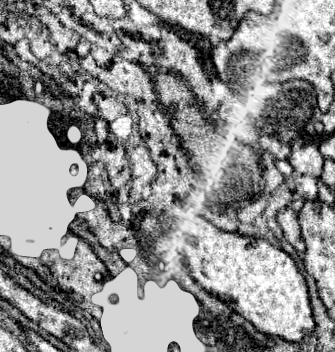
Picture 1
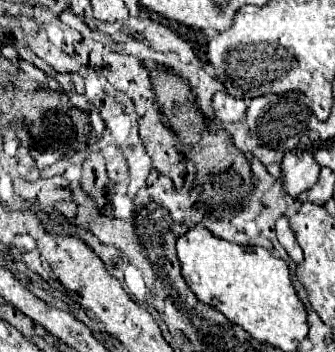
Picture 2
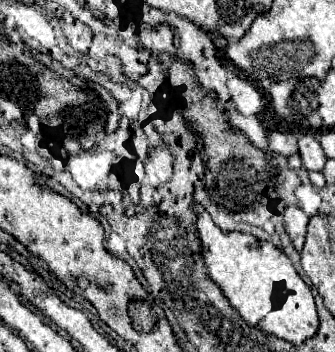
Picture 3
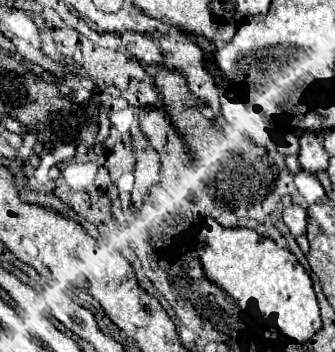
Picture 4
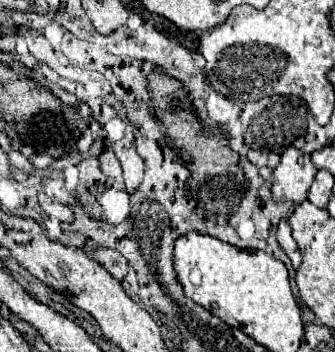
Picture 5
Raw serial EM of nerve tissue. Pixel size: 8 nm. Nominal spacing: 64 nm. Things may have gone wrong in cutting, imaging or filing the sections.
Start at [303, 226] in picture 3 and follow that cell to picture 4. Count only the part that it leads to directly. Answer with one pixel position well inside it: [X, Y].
[295, 218]

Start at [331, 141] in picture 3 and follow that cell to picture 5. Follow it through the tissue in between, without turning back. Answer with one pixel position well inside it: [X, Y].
[334, 158]

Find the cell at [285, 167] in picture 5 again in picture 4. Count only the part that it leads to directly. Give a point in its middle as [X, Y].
[311, 157]

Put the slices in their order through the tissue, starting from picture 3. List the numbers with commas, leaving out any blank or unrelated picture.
3, 4, 1, 2, 5

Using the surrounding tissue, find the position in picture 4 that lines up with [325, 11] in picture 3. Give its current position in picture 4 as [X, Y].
[320, 16]

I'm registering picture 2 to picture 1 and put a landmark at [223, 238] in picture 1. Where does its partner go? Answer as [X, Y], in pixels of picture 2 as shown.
[221, 243]

